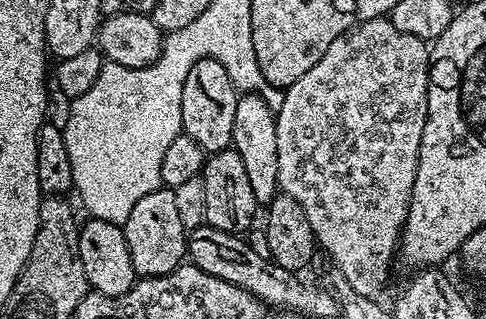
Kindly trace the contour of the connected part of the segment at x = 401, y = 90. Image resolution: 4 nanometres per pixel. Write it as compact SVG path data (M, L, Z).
M388 17L372 18L351 27L346 34L341 34L323 52L323 56L295 84L285 91L285 99L281 107L276 107L275 115L278 134L278 184L280 193L299 200L303 212L307 212L307 221L311 223L316 245L329 253L334 262L336 273L341 274L351 288L361 296L371 299L380 297L380 292L389 278L389 265L393 262L393 254L398 253L401 231L405 229L411 192L415 184L415 172L419 164L419 144L423 140L423 128L427 120L427 96L429 95L429 52L426 39L411 36L407 32L399 32Z

